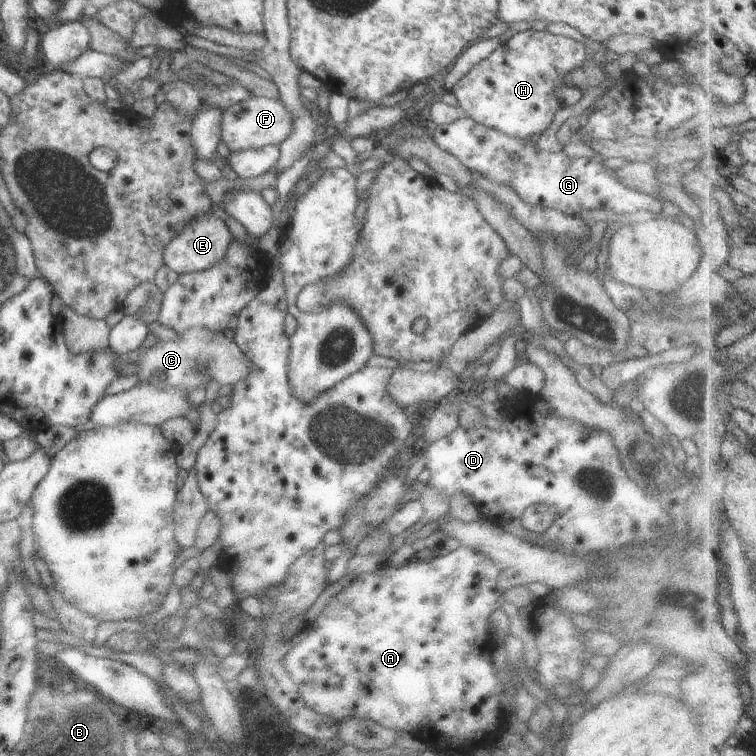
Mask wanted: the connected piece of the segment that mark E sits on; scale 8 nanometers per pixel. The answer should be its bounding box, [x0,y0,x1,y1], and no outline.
[164,214,232,276]

